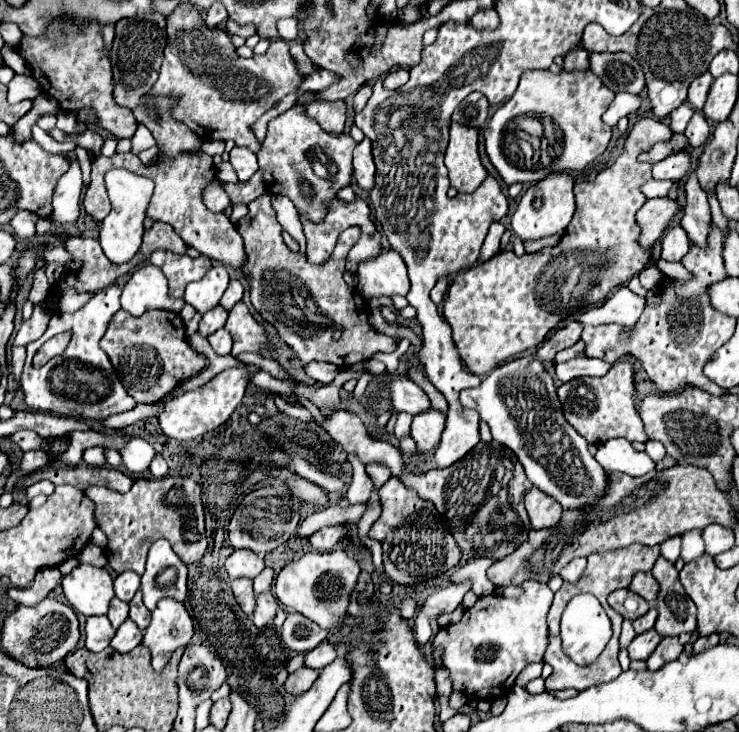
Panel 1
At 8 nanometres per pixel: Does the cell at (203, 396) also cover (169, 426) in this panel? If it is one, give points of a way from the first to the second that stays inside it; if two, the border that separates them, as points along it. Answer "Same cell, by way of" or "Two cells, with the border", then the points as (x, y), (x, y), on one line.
Same cell, by way of (189, 417)

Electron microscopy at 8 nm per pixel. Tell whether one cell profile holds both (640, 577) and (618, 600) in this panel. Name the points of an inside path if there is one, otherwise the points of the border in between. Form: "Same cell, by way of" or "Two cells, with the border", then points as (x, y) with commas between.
Two cells, with the border (628, 588), (630, 591), (636, 593), (636, 595), (640, 595), (641, 598), (646, 599), (646, 601), (648, 601), (648, 603), (651, 603), (652, 605)

